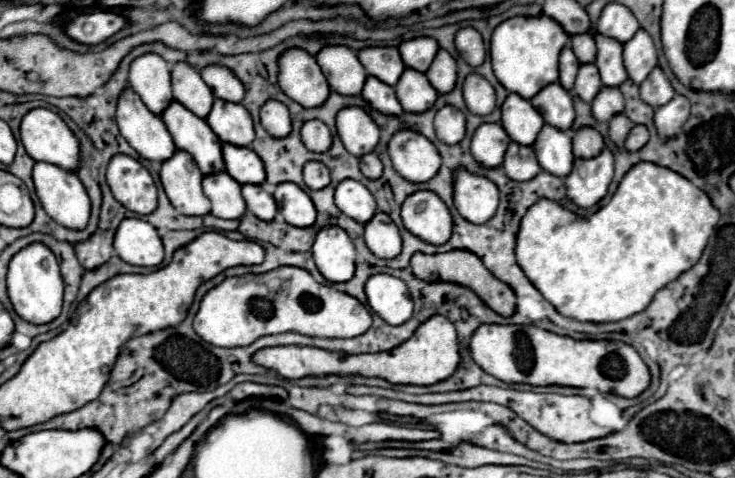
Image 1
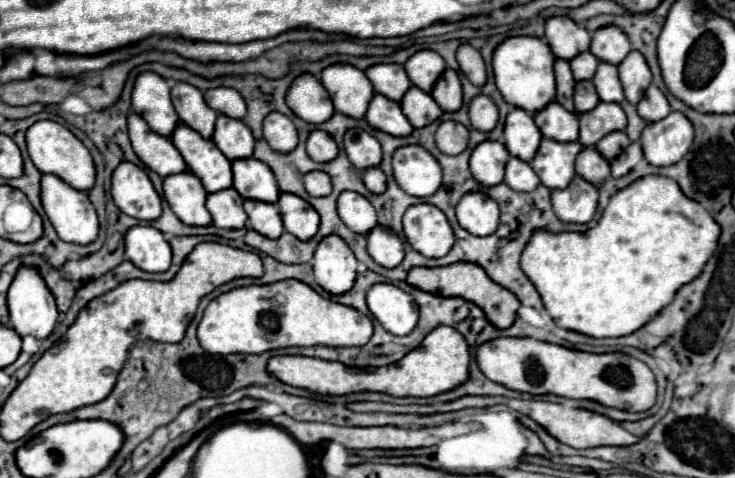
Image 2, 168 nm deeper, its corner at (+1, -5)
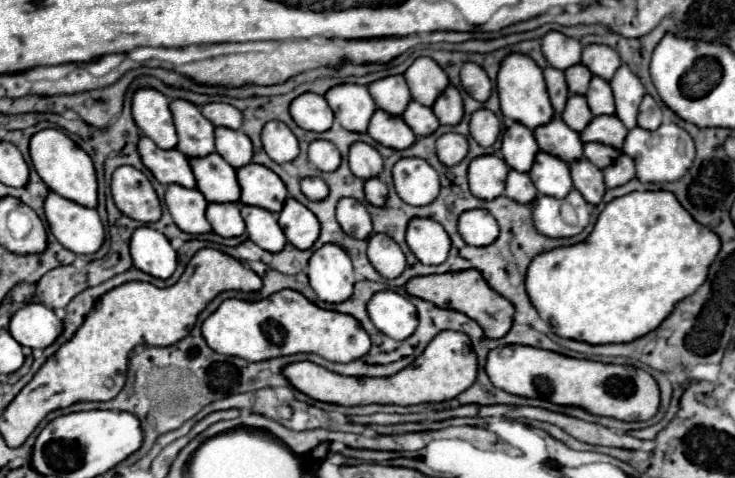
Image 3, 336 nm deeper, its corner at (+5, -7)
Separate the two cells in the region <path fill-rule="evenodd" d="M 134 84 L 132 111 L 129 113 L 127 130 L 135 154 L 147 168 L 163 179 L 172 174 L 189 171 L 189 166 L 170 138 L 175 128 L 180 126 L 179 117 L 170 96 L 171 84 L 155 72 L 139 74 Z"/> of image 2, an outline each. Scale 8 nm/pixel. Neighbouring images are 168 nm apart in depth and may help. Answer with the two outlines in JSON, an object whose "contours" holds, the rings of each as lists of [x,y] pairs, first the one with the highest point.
{"contours":[[[[143,72],[135,79],[132,111],[147,122],[151,131],[170,138],[180,126],[170,96],[171,84],[155,72]]],[[[135,111],[129,113],[127,130],[139,160],[161,178],[189,171],[189,166],[171,138],[151,131],[147,122]]]]}

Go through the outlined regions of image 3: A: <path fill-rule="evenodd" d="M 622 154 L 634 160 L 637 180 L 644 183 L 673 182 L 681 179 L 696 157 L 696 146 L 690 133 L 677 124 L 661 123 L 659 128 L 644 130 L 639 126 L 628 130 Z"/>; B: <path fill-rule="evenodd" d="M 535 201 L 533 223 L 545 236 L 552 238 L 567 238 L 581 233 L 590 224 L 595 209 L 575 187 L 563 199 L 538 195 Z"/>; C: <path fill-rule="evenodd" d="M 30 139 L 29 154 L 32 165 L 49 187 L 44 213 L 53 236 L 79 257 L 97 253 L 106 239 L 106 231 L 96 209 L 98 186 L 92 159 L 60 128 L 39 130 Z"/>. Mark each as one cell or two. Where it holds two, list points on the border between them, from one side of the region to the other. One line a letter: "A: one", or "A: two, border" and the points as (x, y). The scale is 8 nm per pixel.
A: one
B: one
C: two, border (49, 191), (56, 191), (68, 199), (95, 208)

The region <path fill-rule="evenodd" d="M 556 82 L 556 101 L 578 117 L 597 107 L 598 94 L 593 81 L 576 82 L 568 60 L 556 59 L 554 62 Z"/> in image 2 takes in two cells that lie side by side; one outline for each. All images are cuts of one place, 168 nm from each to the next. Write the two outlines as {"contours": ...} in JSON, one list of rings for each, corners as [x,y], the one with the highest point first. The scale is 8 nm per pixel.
{"contours":[[[[556,59],[554,62],[556,82],[556,101],[569,112],[574,112],[575,77],[568,60]]],[[[585,80],[576,82],[574,93],[574,113],[579,117],[585,112],[593,110],[599,103],[598,94],[593,81]]]]}

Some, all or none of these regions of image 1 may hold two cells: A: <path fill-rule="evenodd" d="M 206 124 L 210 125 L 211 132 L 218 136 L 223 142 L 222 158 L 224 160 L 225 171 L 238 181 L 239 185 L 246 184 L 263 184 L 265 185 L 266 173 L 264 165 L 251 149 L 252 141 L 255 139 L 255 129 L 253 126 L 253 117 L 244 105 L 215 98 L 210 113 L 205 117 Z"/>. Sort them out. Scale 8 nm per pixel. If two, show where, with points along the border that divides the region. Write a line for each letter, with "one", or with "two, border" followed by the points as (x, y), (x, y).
A: two, border (223, 144), (230, 143), (238, 147), (250, 146)

